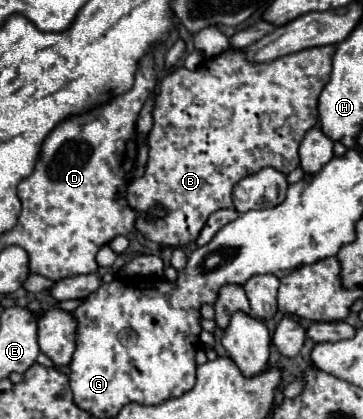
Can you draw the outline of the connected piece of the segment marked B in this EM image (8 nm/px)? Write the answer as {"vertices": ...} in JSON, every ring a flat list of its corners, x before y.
{"vertices":[[320,46,272,62,250,62,244,50,230,48,214,58,206,58,196,70,180,66,166,74,152,110,154,128,148,134,148,170,126,188,126,200,132,210,148,212,150,208,162,206,164,216,154,220,136,218,136,228,156,244,172,248,186,246,198,238,212,212,232,206,232,188,240,178,256,174,266,166,284,174,296,170,300,166,298,146,306,132,318,126,316,102,330,78,332,56,334,46]]}

